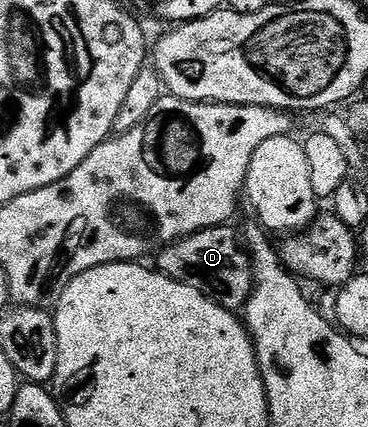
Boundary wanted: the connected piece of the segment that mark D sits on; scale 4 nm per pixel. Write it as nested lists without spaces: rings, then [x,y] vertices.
[[[228,226],[213,227],[170,243],[156,252],[155,267],[162,275],[170,275],[175,281],[188,283],[196,291],[202,291],[206,299],[237,313],[244,308],[253,291],[253,265],[238,236],[236,239],[229,230]]]

